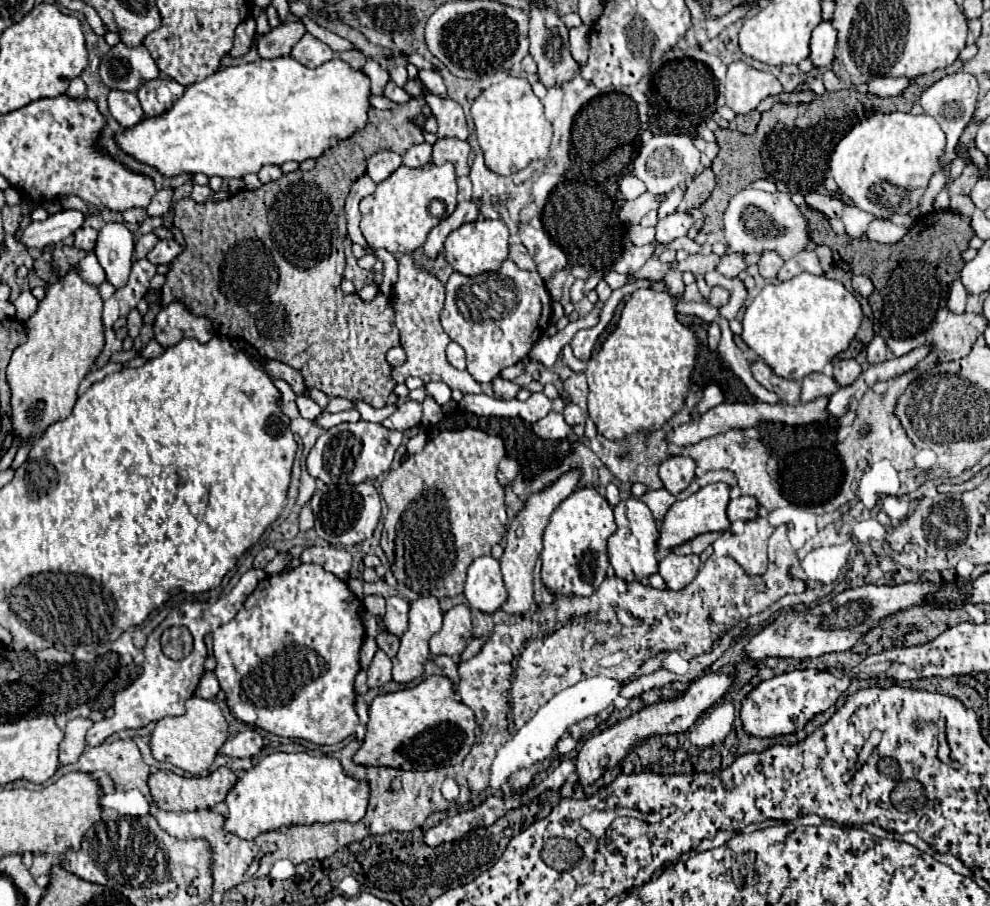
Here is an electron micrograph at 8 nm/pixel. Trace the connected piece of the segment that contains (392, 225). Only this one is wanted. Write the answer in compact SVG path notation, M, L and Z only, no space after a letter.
M426 164L422 168L400 166L384 182L378 184L374 194L360 202L360 230L372 248L384 248L392 254L414 252L426 242L428 232L440 224L442 218L454 212L456 194L458 186L452 164Z

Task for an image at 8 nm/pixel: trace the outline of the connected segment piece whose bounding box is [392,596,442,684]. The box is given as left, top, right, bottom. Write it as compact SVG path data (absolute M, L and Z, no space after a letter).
M420 596L416 602L410 604L410 624L404 636L400 638L400 650L392 658L392 680L398 684L408 684L414 678L424 674L424 664L430 656L428 640L440 630L442 626L442 612L438 606L438 600L434 596Z

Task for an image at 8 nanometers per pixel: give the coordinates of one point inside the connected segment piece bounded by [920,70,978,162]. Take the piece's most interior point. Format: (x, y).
(952, 100)

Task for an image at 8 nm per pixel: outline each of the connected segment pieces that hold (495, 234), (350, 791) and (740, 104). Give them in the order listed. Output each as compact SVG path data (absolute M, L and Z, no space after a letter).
M478 218L476 222L464 224L448 236L444 256L448 264L464 276L496 272L500 264L508 258L508 228L506 224L502 224L502 220L486 220L486 218Z
M276 752L262 758L252 770L240 776L236 786L228 792L228 816L224 828L244 840L252 840L262 832L278 830L282 826L336 820L358 822L366 814L368 798L368 782L348 776L334 756Z
M744 62L730 64L726 74L726 106L736 114L748 114L766 96L776 96L782 86L770 72L760 72Z

